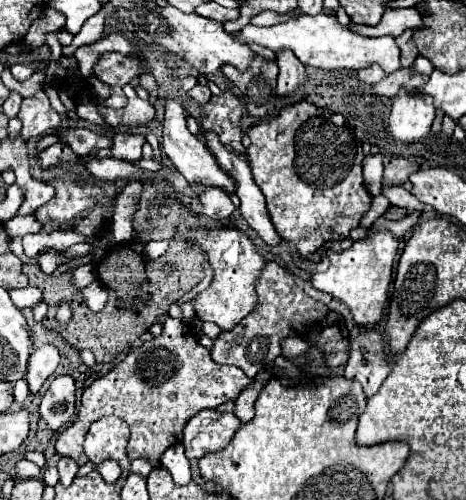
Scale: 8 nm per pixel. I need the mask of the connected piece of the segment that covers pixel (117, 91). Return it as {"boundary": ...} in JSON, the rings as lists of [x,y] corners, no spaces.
{"boundary":[[[105,53],[101,55],[99,63],[95,65],[95,75],[111,87],[111,95],[103,105],[107,107],[123,107],[127,97],[123,93],[123,85],[129,83],[133,77],[141,73],[141,61],[137,57],[123,57],[119,53]]]}

